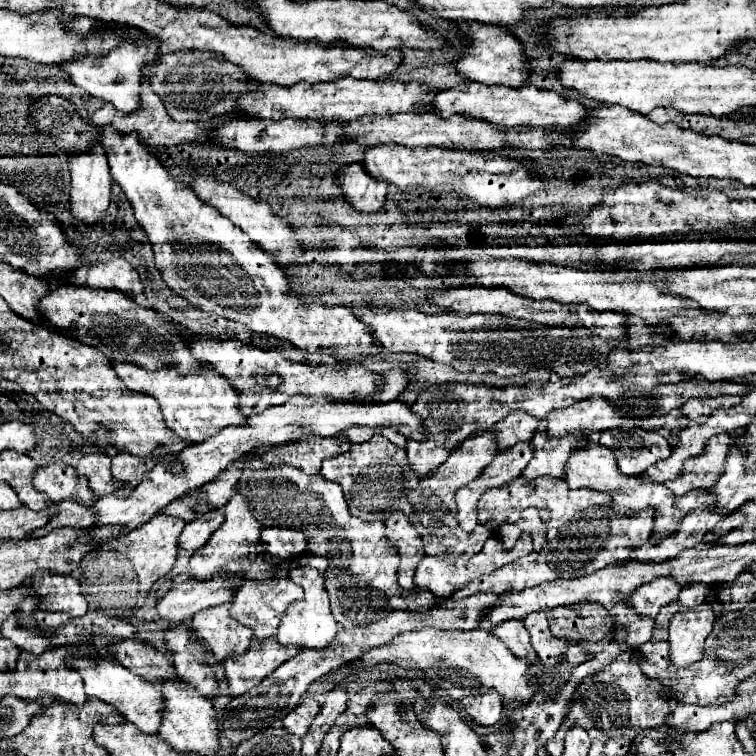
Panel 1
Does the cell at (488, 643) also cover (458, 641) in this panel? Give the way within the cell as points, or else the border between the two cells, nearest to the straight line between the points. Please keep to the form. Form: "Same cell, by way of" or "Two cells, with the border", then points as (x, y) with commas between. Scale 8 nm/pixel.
Same cell, by way of (472, 647)

